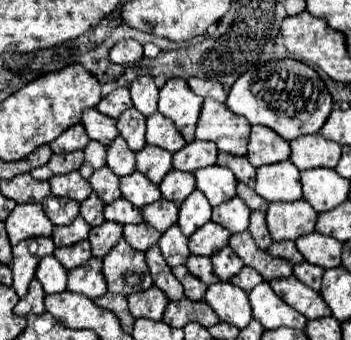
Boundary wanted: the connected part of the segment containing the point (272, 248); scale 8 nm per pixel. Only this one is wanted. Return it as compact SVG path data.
M292 240L272 242L272 244L268 246L268 254L278 256L278 258L284 258L284 260L288 260L288 262L292 262L292 264L300 264L300 262L304 260L302 254L298 252L298 248L296 248L296 244L294 244Z

